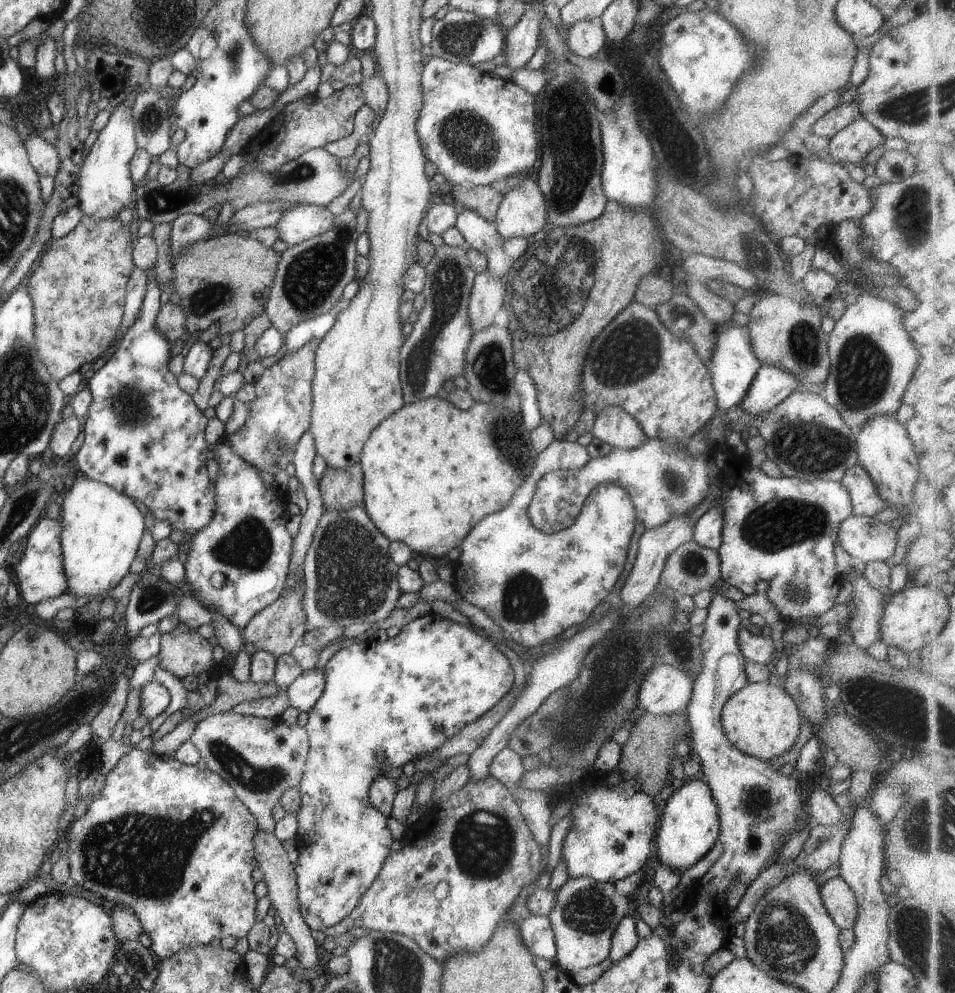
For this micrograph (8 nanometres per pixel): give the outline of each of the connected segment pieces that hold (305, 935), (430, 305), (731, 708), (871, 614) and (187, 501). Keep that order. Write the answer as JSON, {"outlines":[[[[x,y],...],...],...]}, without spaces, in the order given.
{"outlines":[[[[257,826],[255,834],[251,836],[251,842],[253,842],[254,860],[257,862],[257,868],[263,874],[261,882],[267,891],[271,912],[277,913],[279,920],[281,920],[281,929],[293,939],[296,946],[294,957],[299,962],[299,968],[313,968],[318,964],[317,945],[309,933],[310,928],[307,928],[301,914],[299,914],[294,864],[287,856],[282,842],[272,832],[263,832]]],[[[443,244],[434,248],[431,260],[423,266],[424,284],[420,292],[423,305],[409,336],[404,338],[398,351],[398,374],[405,405],[442,396],[441,384],[462,373],[464,353],[473,332],[468,318],[468,301],[472,280],[476,276],[468,264],[467,249]]],[[[771,680],[745,684],[725,702],[720,720],[724,734],[735,748],[763,761],[769,761],[790,751],[801,726],[797,706]]],[[[851,573],[843,576],[840,580],[852,581],[853,591],[850,601],[851,614],[845,621],[849,629],[852,642],[859,650],[867,647],[879,639],[879,620],[882,616],[885,597],[881,592],[871,587],[862,575]]],[[[154,266],[146,270],[145,277],[146,294],[144,295],[142,306],[139,312],[137,312],[137,317],[134,318],[133,324],[124,333],[121,341],[117,343],[117,350],[111,352],[107,362],[97,372],[91,374],[91,378],[88,378],[85,382],[87,383],[92,400],[83,422],[83,442],[81,442],[81,448],[74,455],[74,463],[75,467],[78,468],[79,474],[85,476],[87,479],[105,484],[129,499],[136,498],[139,500],[139,502],[147,507],[151,515],[155,518],[155,521],[167,520],[171,529],[177,529],[181,532],[188,531],[192,535],[196,531],[199,531],[199,528],[207,525],[211,517],[211,510],[214,507],[214,487],[212,484],[209,485],[206,472],[206,460],[210,456],[209,447],[204,442],[204,428],[207,420],[202,416],[202,412],[197,410],[195,404],[191,401],[191,397],[178,388],[176,378],[167,369],[168,361],[171,359],[169,342],[154,330],[154,319],[160,310],[160,289],[158,288],[157,280],[155,280]]]]}

